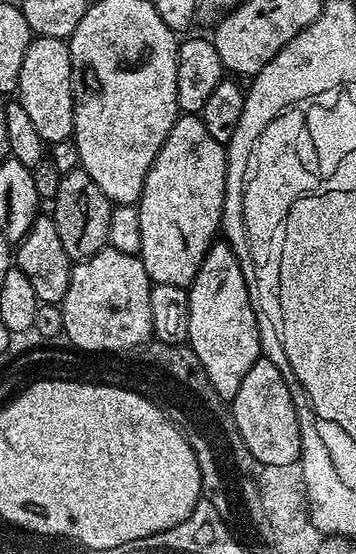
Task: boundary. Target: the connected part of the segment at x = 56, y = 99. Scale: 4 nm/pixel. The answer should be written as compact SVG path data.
M35 36L26 49L26 58L22 61L18 102L30 116L38 129L45 145L73 138L74 97L72 96L72 62L67 42L58 37Z

